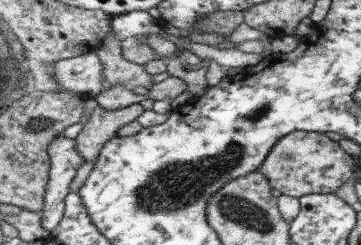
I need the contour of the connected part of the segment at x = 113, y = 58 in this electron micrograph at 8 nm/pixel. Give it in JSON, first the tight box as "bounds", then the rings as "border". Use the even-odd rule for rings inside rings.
{"bounds":[95,31,154,91],"border":[[[113,31],[106,35],[95,53],[101,60],[103,80],[108,84],[135,87],[139,91],[146,91],[154,85],[143,65],[126,61],[122,57],[121,41],[113,36]]]}

